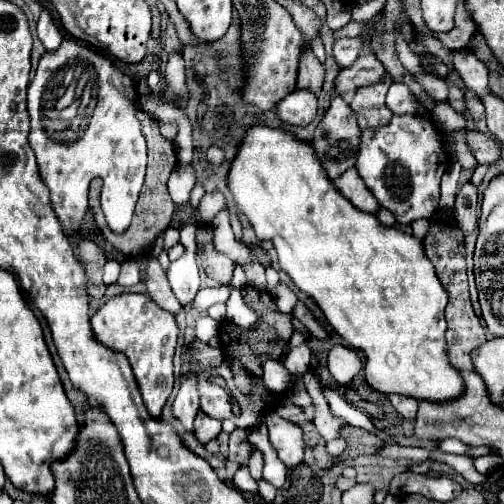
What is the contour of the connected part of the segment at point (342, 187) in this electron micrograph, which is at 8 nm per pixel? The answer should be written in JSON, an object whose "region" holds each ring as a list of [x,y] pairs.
{"region":[[[346,170],[340,178],[334,180],[334,186],[360,210],[364,212],[372,212],[376,214],[382,206],[376,202],[376,198],[372,196],[372,192],[364,186],[364,180],[360,178],[360,174],[356,174],[356,170]]]}

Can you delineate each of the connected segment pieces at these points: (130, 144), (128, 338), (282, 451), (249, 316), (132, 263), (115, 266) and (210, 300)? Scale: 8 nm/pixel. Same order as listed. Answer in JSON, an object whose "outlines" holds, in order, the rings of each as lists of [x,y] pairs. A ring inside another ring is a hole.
{"outlines":[[[[64,38],[56,52],[44,52],[38,62],[34,80],[28,86],[28,112],[28,142],[36,154],[40,176],[50,190],[52,208],[66,234],[70,234],[70,230],[80,230],[80,222],[88,209],[89,186],[94,176],[104,180],[100,205],[106,222],[110,222],[116,232],[124,232],[130,226],[146,170],[146,140],[136,118],[138,94],[134,82],[102,52]],[[60,76],[74,78],[74,82],[64,82],[64,94],[56,94],[52,102],[34,102],[44,100],[44,84],[56,84],[60,82]],[[76,78],[82,78],[82,82],[76,82]],[[68,86],[90,90],[90,100],[94,100],[92,112],[86,104],[80,106],[78,124],[70,124],[72,120],[60,118],[62,108],[58,102],[68,94]]],[[[132,292],[118,294],[110,298],[92,316],[92,332],[98,342],[128,356],[138,388],[142,392],[144,404],[150,416],[158,418],[175,383],[172,356],[175,353],[176,338],[178,338],[178,324],[174,314],[160,308],[148,294],[132,294]]],[[[276,412],[266,418],[266,426],[270,444],[274,446],[278,458],[286,466],[298,466],[304,460],[304,438],[300,426],[280,418]]],[[[228,284],[228,288],[230,288],[230,298],[226,300],[226,308],[228,308],[226,318],[228,318],[232,324],[240,326],[240,328],[250,328],[250,326],[254,326],[254,324],[256,324],[256,312],[250,310],[250,308],[244,304],[244,300],[242,300],[242,290],[236,288],[236,286],[232,286],[232,284]]],[[[126,260],[122,264],[122,272],[120,272],[120,278],[118,278],[118,284],[122,286],[132,286],[140,282],[140,268],[138,268],[138,262],[136,260]]],[[[108,260],[104,266],[104,284],[114,284],[120,272],[120,264],[114,260]]],[[[220,286],[220,288],[208,288],[208,290],[202,290],[200,294],[196,294],[194,306],[196,306],[196,310],[202,314],[202,312],[206,312],[212,304],[224,302],[226,298],[228,298],[228,288],[226,288],[226,286]]]]}

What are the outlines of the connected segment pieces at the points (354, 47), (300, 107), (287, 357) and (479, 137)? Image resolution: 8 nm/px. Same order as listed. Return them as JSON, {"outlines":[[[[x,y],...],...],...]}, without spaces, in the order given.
{"outlines":[[[[340,38],[334,44],[334,58],[340,66],[348,68],[352,66],[352,62],[356,62],[356,58],[360,56],[360,52],[364,50],[364,42],[362,38]]],[[[294,90],[284,100],[278,102],[278,118],[296,124],[308,126],[318,114],[318,98],[310,90]]],[[[306,344],[292,346],[292,350],[282,356],[282,364],[292,376],[304,374],[308,370],[308,364],[310,364],[310,348]]],[[[464,130],[464,136],[478,164],[490,164],[500,158],[500,146],[490,134],[482,134],[476,130]]]]}

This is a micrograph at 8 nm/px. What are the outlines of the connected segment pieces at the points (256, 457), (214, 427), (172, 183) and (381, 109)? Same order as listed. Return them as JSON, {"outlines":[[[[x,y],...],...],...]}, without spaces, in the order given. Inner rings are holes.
{"outlines":[[[[250,444],[250,464],[248,464],[248,468],[250,468],[252,478],[260,480],[262,468],[264,468],[264,458],[262,458],[262,452],[254,444]]],[[[198,410],[196,420],[194,420],[194,436],[196,436],[202,444],[206,444],[206,442],[214,440],[220,432],[222,432],[220,422],[216,422],[214,418],[208,418],[202,410]]],[[[176,166],[176,170],[170,174],[170,180],[168,180],[168,190],[172,194],[172,200],[180,206],[180,204],[188,204],[188,196],[194,188],[196,180],[194,180],[194,170],[192,166],[184,168],[184,166]]],[[[386,78],[380,84],[364,86],[356,92],[354,100],[350,102],[350,108],[358,114],[358,126],[364,128],[380,128],[386,126],[392,120],[392,110],[384,104],[384,94],[388,92],[388,86],[392,84],[392,78]]]]}

